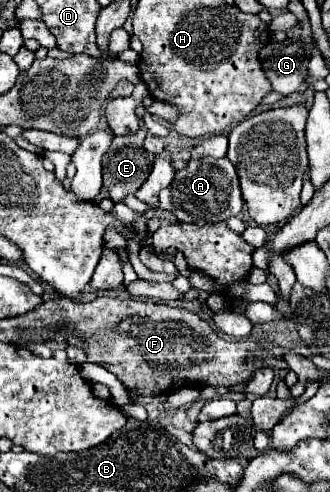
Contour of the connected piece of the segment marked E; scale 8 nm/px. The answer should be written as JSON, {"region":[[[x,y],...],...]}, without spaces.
{"region":[[[146,131],[114,137],[110,149],[102,157],[104,189],[114,203],[122,203],[126,195],[134,195],[148,179],[154,155],[144,149]]]}

